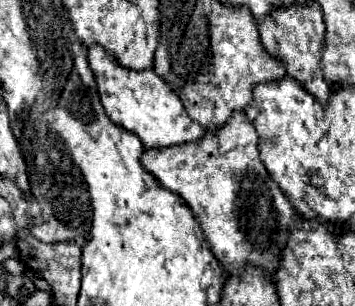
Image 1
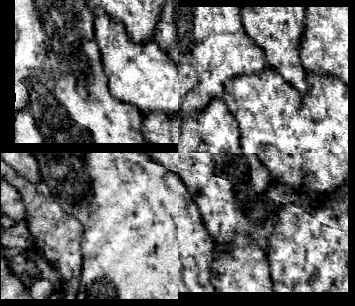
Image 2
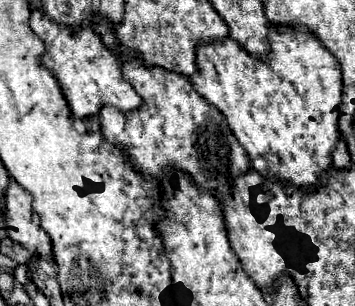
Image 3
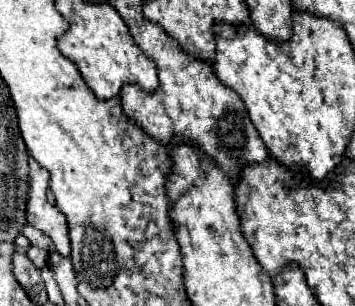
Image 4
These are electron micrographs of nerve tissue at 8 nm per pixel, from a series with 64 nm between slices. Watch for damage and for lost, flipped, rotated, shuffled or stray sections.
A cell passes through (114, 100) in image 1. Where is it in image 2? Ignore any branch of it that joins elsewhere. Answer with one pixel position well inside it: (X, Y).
(143, 74)

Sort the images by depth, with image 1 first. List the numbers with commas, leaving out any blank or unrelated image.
1, 2, 3, 4

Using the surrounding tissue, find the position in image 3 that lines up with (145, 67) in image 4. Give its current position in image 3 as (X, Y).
(120, 80)

